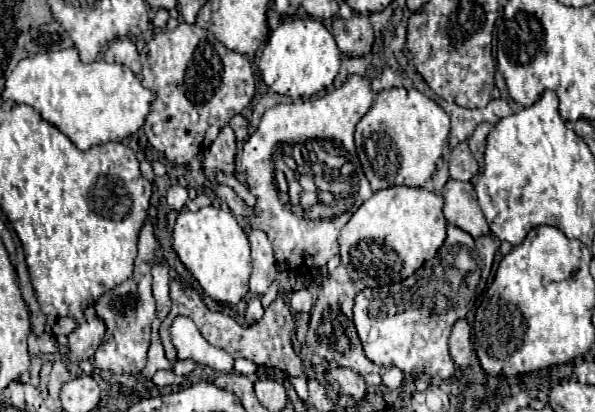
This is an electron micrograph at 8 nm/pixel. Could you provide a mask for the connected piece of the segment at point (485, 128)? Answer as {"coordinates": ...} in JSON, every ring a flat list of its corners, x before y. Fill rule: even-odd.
{"coordinates":[[480,123,480,127,476,127,476,131,472,133,472,137,468,139,468,145,470,145,470,151,472,155,476,157,478,165,480,165,480,171,484,167,484,149,486,149,486,137,490,133,492,125,490,123]]}

